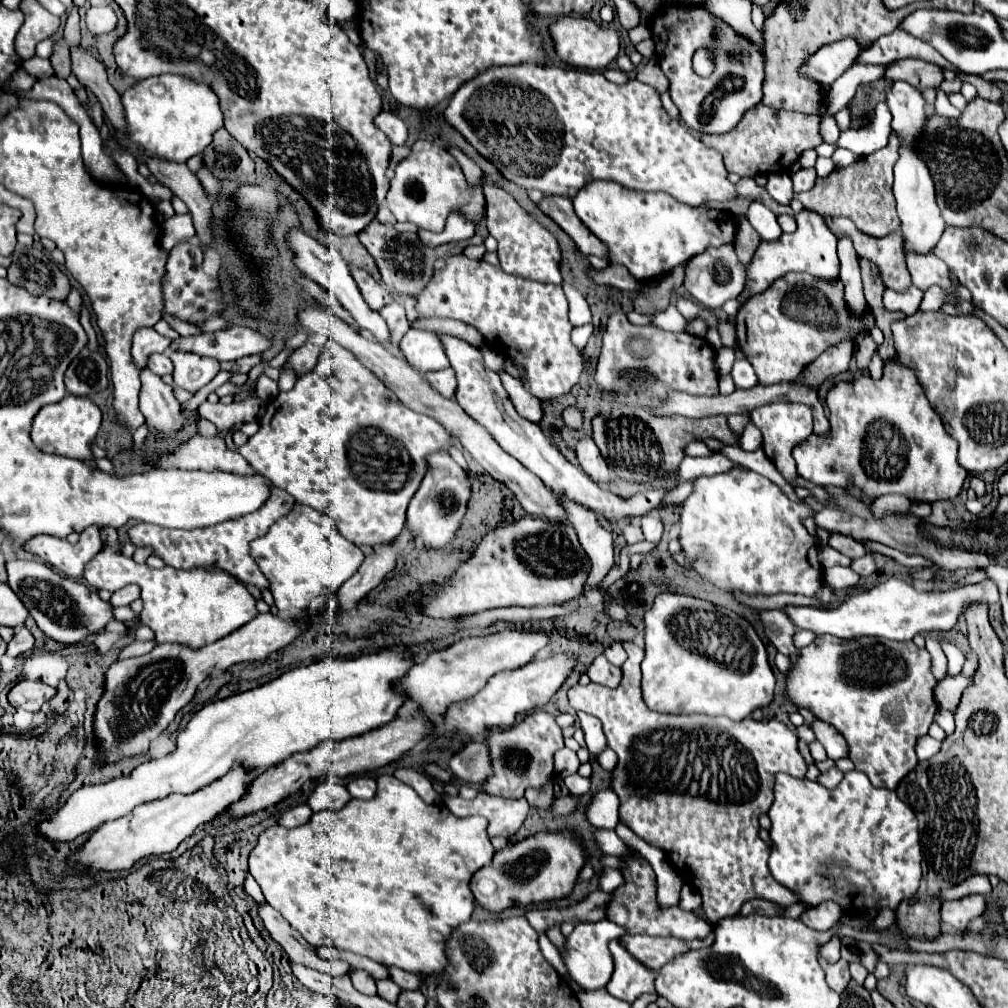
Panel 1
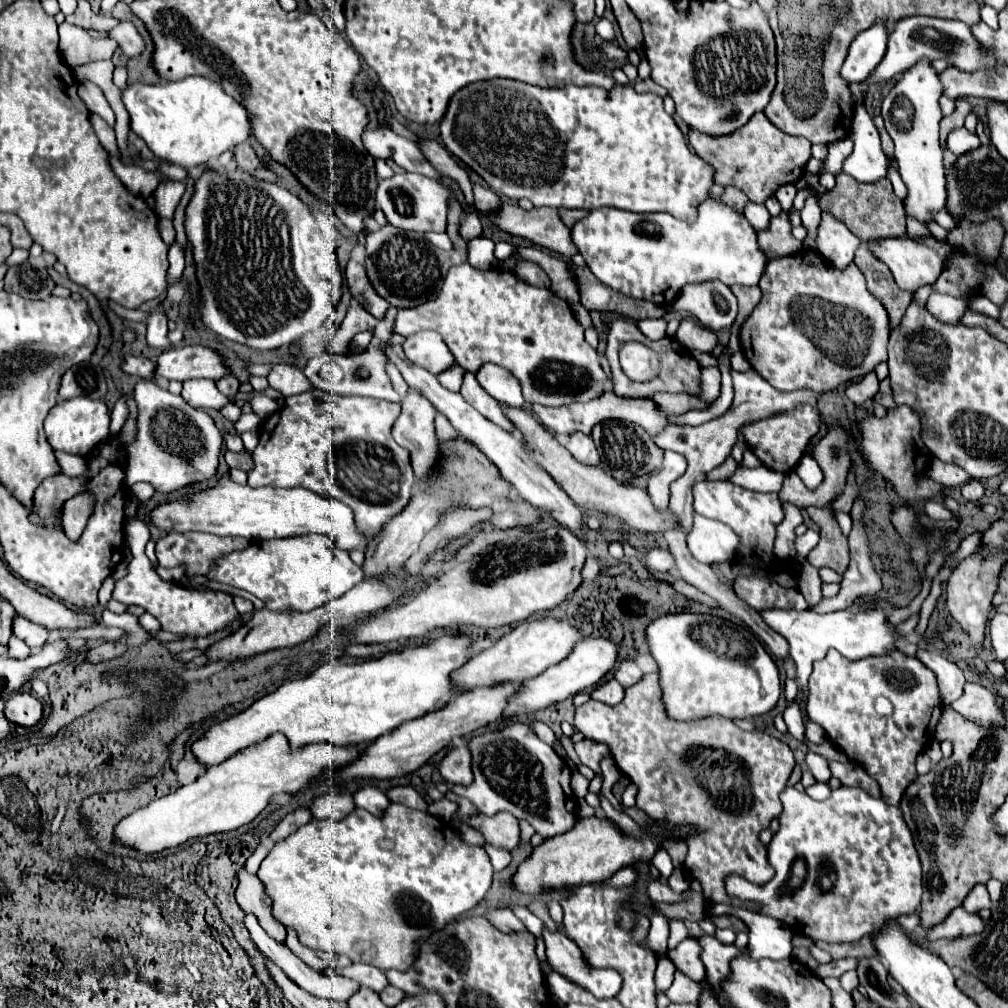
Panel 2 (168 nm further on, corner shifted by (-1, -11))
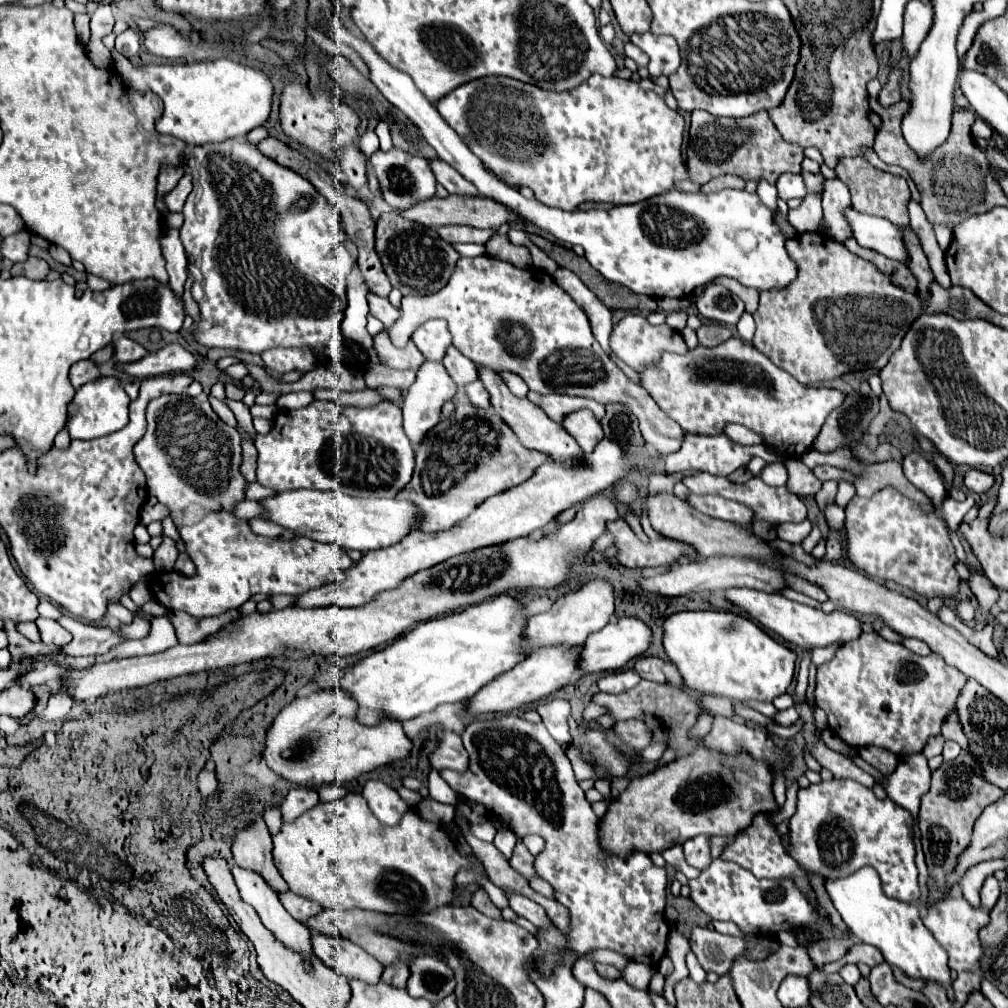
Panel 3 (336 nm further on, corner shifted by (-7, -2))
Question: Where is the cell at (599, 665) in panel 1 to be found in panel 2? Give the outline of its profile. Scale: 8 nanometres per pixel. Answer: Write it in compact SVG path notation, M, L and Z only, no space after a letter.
M610 680L610 682L602 684L602 686L598 686L590 696L594 700L598 700L598 702L608 704L608 706L616 706L624 698L624 686L618 680Z

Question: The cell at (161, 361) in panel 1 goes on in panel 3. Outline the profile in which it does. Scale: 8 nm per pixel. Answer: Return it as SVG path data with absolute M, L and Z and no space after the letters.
M120 335L120 337L116 337L114 339L114 357L120 361L120 363L136 363L136 361L140 361L148 351L142 347L142 345L138 345L138 343L134 343L132 339L128 339L128 337L124 337L124 335Z

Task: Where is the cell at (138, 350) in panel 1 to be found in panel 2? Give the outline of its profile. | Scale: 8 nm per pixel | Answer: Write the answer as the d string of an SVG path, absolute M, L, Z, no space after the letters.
M162 304L150 314L148 318L148 334L146 334L146 340L150 346L170 346L166 334L168 334L168 326L166 326L168 318L166 318L166 312L162 308Z

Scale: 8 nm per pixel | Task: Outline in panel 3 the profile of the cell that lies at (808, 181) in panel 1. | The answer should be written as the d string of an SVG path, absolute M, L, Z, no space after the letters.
M784 173L780 175L780 179L776 181L776 189L778 189L778 197L788 201L792 197L804 197L806 195L806 187L800 175L796 173Z

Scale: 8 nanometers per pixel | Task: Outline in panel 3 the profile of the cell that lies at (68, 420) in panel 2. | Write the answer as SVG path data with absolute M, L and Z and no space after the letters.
M102 377L98 381L92 381L76 389L72 403L68 403L66 431L70 439L84 439L84 441L114 433L128 423L128 405L130 405L130 397L124 393L122 383L116 377Z

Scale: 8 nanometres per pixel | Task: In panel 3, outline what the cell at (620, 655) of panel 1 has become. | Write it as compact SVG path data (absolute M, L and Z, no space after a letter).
M638 657L636 663L634 663L634 669L642 679L656 681L656 683L666 681L666 677L664 677L664 661L658 659L658 657Z

